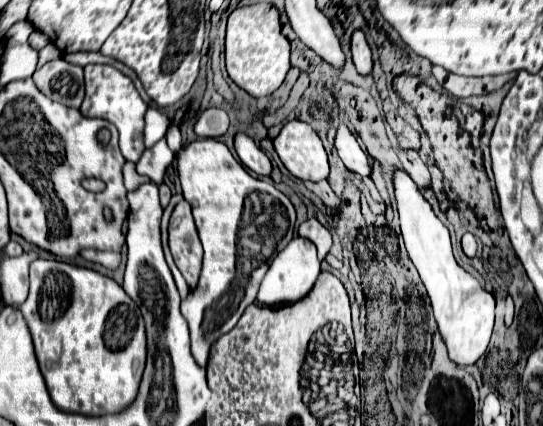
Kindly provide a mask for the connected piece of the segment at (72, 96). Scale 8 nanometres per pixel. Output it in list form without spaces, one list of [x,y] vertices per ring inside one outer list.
[[[57,58],[37,68],[33,74],[33,80],[37,88],[45,96],[53,98],[55,102],[61,102],[71,108],[79,108],[83,102],[83,96],[85,96],[83,68],[63,58]]]

